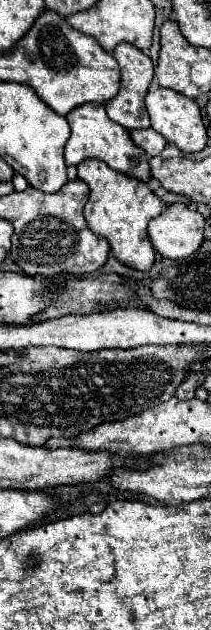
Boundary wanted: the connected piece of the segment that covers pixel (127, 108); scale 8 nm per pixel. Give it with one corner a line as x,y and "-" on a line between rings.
119,44
115,50
113,50
113,58
117,60
119,64
119,70
121,70
121,90
119,94
109,100
105,104
105,110
107,110
107,116
121,124
123,128
127,130
139,130
139,128
149,128
151,122
143,120
147,118
147,110
145,110
145,104
143,104
143,98
149,90
149,84
153,80
153,62
149,56
145,56
141,50
137,50
135,46
131,44

